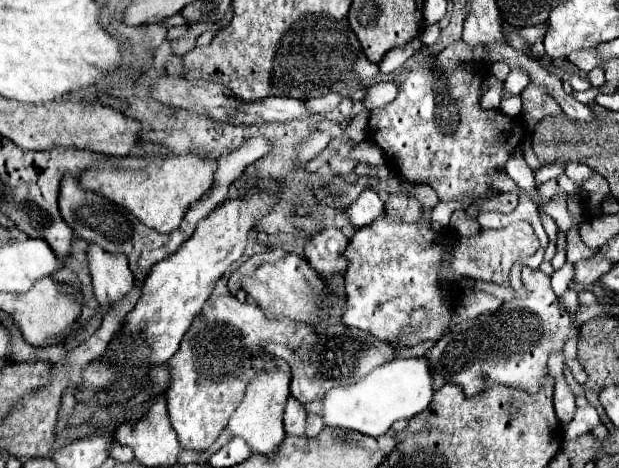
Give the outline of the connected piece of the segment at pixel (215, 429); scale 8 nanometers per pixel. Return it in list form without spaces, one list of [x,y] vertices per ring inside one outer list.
[[[220,277],[214,283],[212,295],[206,301],[200,317],[196,317],[192,321],[190,329],[184,333],[180,349],[166,363],[168,369],[170,369],[170,387],[166,391],[168,415],[170,415],[170,423],[172,423],[174,431],[178,433],[180,445],[184,449],[204,451],[216,441],[220,431],[228,425],[230,415],[240,405],[248,383],[258,375],[258,371],[252,367],[252,361],[264,351],[264,347],[268,343],[282,343],[282,345],[286,345],[290,349],[298,349],[298,347],[304,347],[304,341],[306,341],[306,347],[314,347],[316,341],[318,341],[318,333],[314,331],[312,325],[288,323],[288,319],[268,319],[264,315],[264,311],[260,311],[260,307],[256,303],[240,303],[228,291],[228,285],[224,281],[224,277]]]

